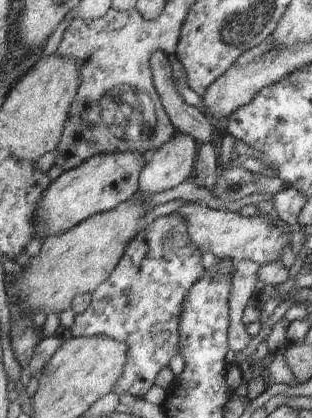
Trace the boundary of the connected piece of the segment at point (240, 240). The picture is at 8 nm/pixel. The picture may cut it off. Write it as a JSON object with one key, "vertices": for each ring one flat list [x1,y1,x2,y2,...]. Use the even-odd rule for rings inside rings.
{"vertices":[[261,201,254,204,258,214,242,216,238,212,211,209,196,203,186,203,176,212,186,220,188,242,197,248,200,254,211,252,218,259,230,258,233,262,251,260,259,265,280,261,280,252,284,246,290,246,290,233,282,231,272,222,277,218,272,202]]}

